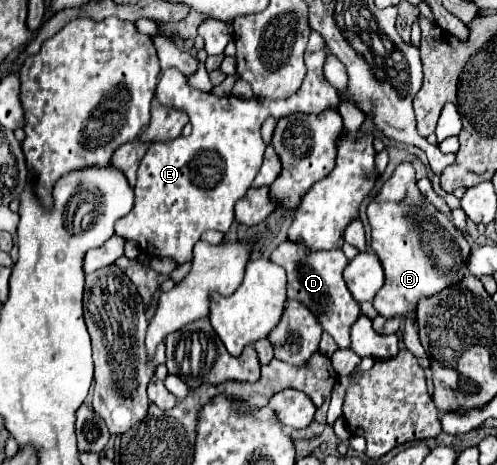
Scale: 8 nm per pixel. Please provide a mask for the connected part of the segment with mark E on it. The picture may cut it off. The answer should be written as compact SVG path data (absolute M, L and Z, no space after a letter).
M316 31L310 33L304 61L306 61L306 69L308 69L304 83L302 83L300 91L294 93L294 97L284 99L284 101L272 101L266 97L264 99L258 99L258 97L240 99L234 95L218 97L214 93L200 93L196 89L188 87L186 77L178 69L174 69L174 67L164 69L160 75L158 87L156 87L156 99L170 109L184 111L190 117L192 133L190 133L190 137L178 137L178 139L170 141L170 145L152 145L146 151L144 159L140 161L140 167L138 167L138 181L134 187L134 193L136 193L134 207L128 215L124 215L116 221L116 235L134 241L138 245L140 253L144 253L146 257L170 257L172 261L182 265L182 263L192 261L192 247L196 241L200 241L204 231L208 231L208 229L228 231L234 221L234 205L250 189L250 185L262 165L262 159L264 159L266 145L260 135L260 127L262 127L264 119L268 115L284 117L284 115L292 115L292 113L318 115L328 109L338 111L338 107L340 107L340 95L326 81L324 71L322 71L322 65L326 61L324 41Z

